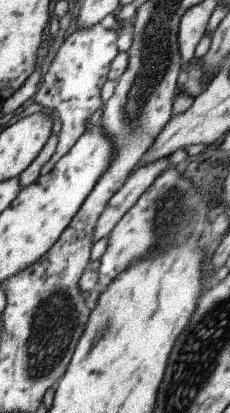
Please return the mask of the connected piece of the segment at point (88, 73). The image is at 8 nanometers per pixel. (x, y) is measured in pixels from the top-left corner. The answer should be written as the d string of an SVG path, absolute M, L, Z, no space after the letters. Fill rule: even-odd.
M97 23L91 28L76 28L73 30L53 56L47 72L41 76L41 82L36 86L34 101L49 110L54 110L61 127L56 136L55 152L51 158L41 166L40 175L47 174L53 168L53 164L69 152L69 148L75 144L75 140L85 131L87 118L101 108L99 93L103 83L107 81L107 72L111 60L117 56L115 41L119 32L103 28Z

